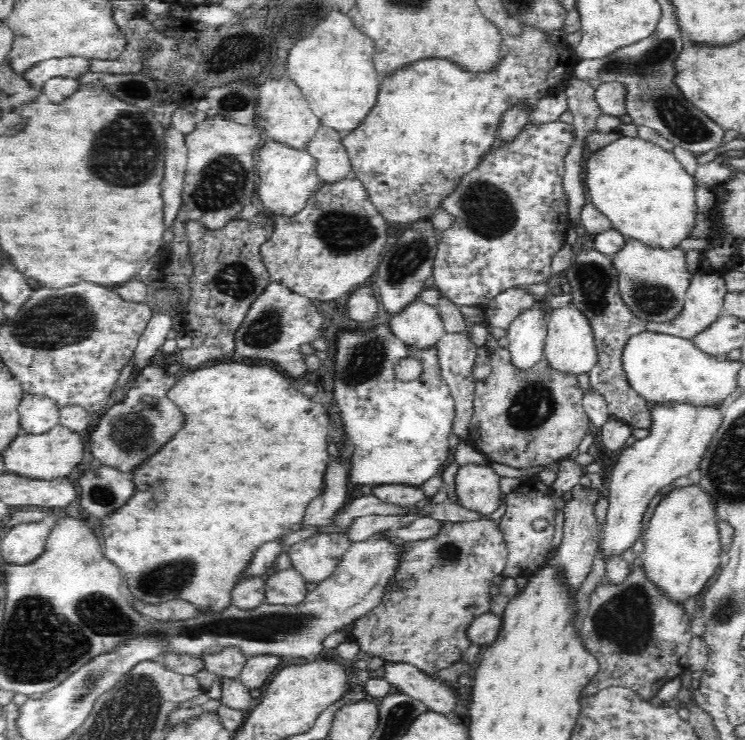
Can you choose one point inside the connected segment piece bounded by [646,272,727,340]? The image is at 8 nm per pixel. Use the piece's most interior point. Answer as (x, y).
(703, 303)

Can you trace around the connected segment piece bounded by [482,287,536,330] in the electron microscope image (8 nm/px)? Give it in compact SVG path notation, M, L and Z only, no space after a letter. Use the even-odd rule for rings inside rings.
M510 287L501 290L482 306L486 314L485 323L506 330L518 311L534 303L536 303L535 296L520 288Z

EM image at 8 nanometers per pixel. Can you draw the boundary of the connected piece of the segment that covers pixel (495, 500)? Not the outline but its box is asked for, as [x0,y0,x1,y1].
[454,464,500,515]

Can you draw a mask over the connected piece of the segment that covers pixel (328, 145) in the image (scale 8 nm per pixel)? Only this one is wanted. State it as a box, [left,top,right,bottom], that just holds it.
[305,122,351,182]

